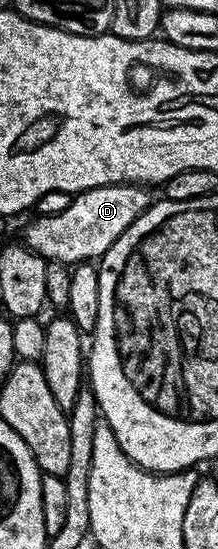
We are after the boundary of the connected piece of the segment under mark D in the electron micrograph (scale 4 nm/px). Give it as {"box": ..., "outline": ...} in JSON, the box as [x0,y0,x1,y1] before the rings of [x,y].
{"box":[22,183,153,265],"outline":[[[114,183],[108,187],[94,187],[88,191],[78,192],[72,198],[71,204],[65,209],[61,209],[61,213],[53,213],[52,215],[36,214],[34,216],[35,220],[23,231],[22,242],[30,251],[52,263],[78,265],[98,261],[113,245],[113,241],[117,241],[117,237],[121,237],[121,233],[125,233],[125,229],[129,229],[129,225],[133,225],[133,221],[137,221],[137,217],[141,213],[145,213],[147,208],[151,206],[153,196],[147,191],[150,190],[143,185]]]}

